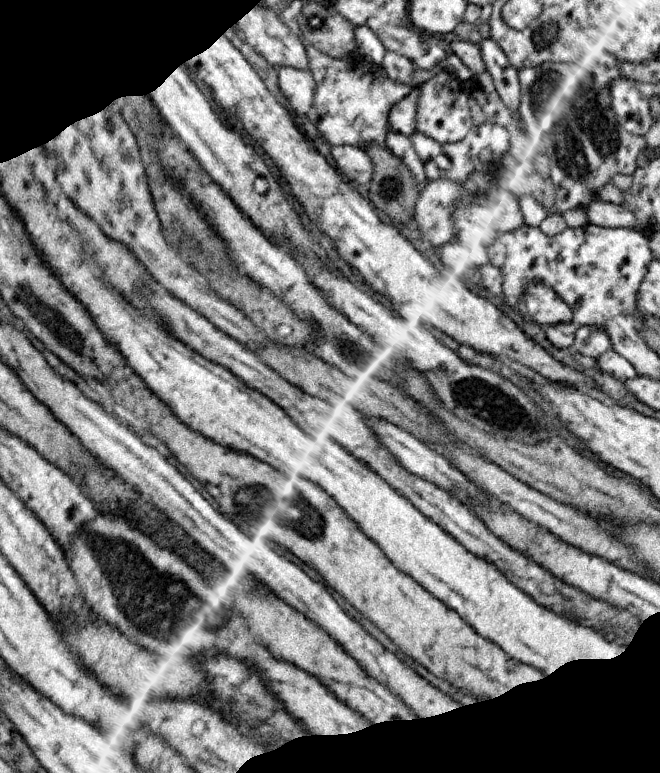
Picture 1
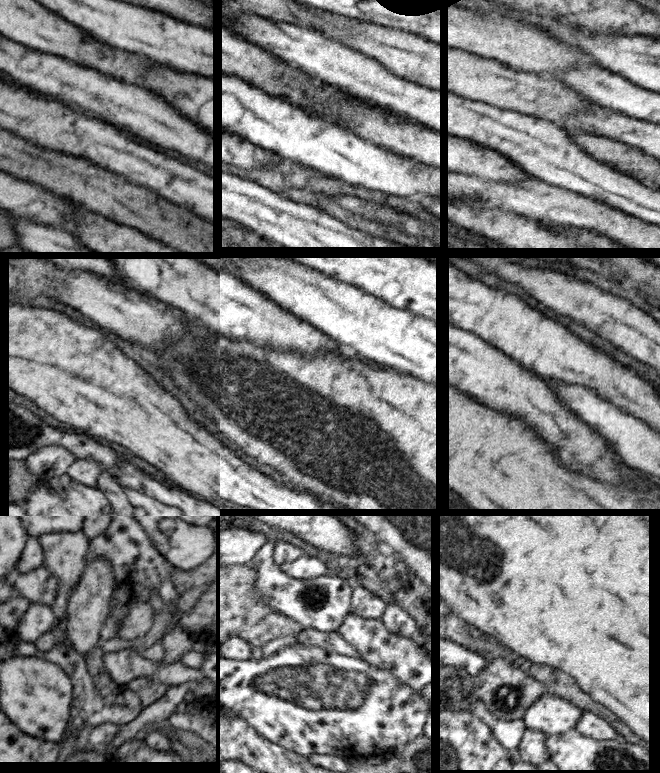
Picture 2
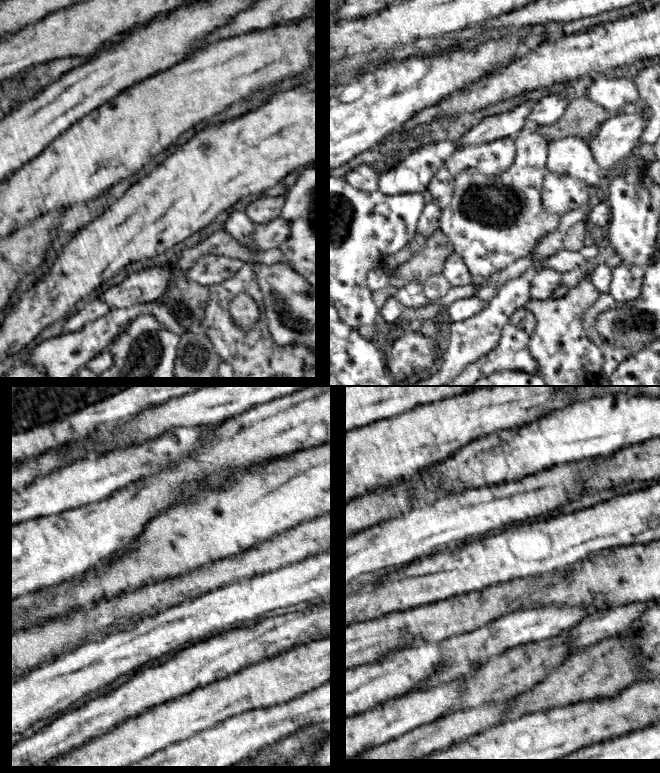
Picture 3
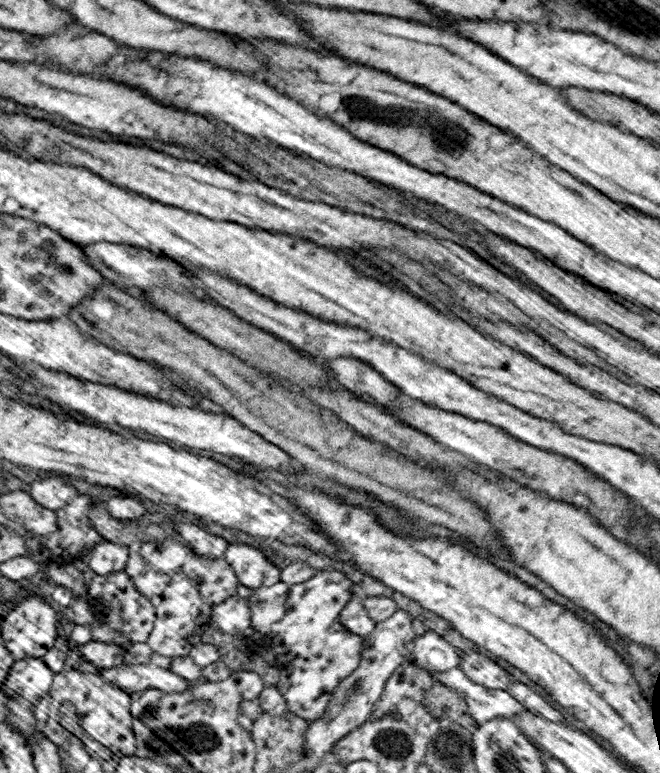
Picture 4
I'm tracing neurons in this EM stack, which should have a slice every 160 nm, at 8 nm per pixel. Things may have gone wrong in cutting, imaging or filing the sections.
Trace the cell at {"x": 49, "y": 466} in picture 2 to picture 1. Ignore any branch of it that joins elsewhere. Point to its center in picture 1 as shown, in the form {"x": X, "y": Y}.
{"x": 298, "y": 86}

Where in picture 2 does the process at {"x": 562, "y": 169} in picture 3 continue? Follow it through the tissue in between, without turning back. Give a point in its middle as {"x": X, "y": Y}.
{"x": 64, "y": 513}

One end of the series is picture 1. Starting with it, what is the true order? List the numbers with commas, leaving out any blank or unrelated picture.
1, 4, 3, 2

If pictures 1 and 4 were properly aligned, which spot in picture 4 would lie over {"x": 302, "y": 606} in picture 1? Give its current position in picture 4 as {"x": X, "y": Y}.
{"x": 521, "y": 247}

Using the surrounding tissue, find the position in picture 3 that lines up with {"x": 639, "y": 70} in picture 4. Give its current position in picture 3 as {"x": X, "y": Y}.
{"x": 33, "y": 450}

